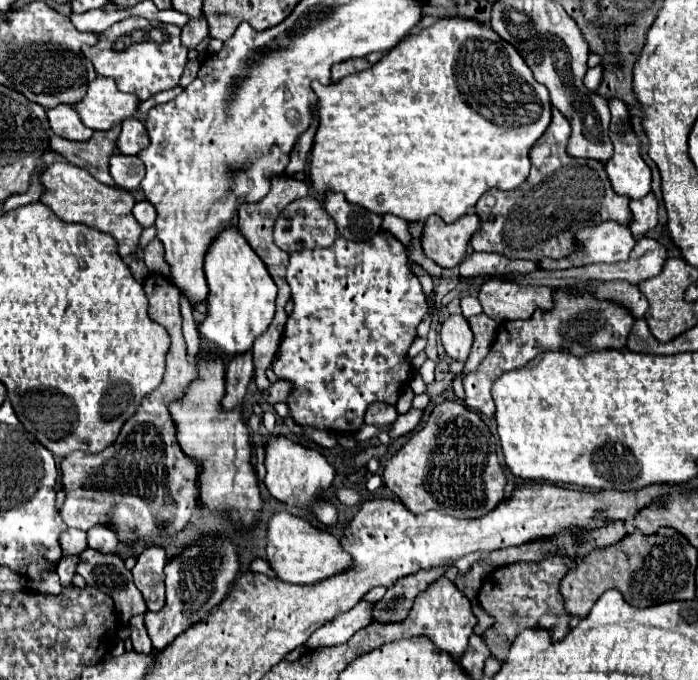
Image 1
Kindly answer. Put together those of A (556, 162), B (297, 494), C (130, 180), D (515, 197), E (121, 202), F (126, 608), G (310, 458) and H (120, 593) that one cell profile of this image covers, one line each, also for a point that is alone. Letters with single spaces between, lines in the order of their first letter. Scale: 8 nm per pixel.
A D
B G
C
E
F H

